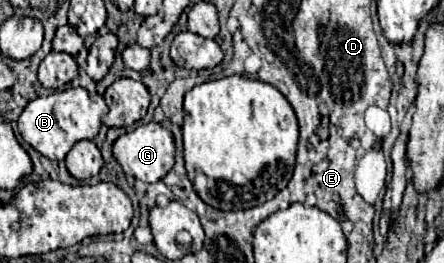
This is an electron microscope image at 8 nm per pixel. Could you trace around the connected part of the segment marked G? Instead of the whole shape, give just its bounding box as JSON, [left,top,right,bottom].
[113,121,175,183]

